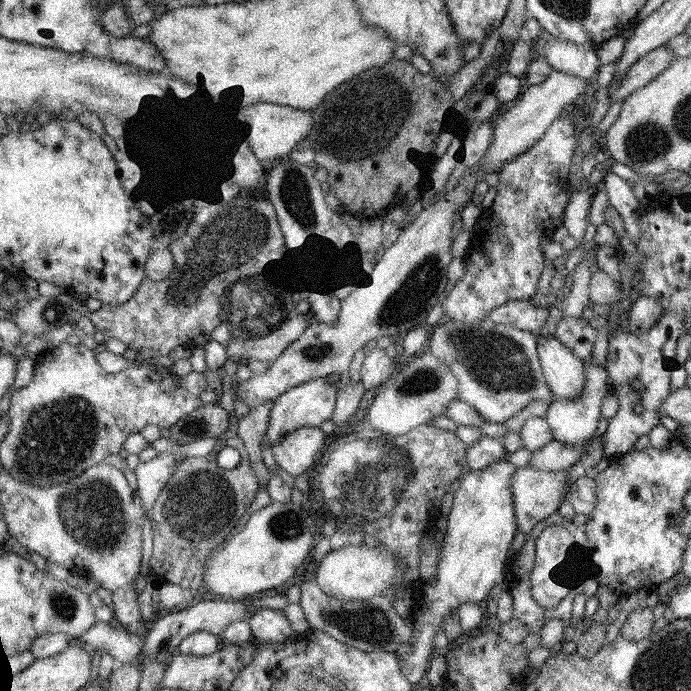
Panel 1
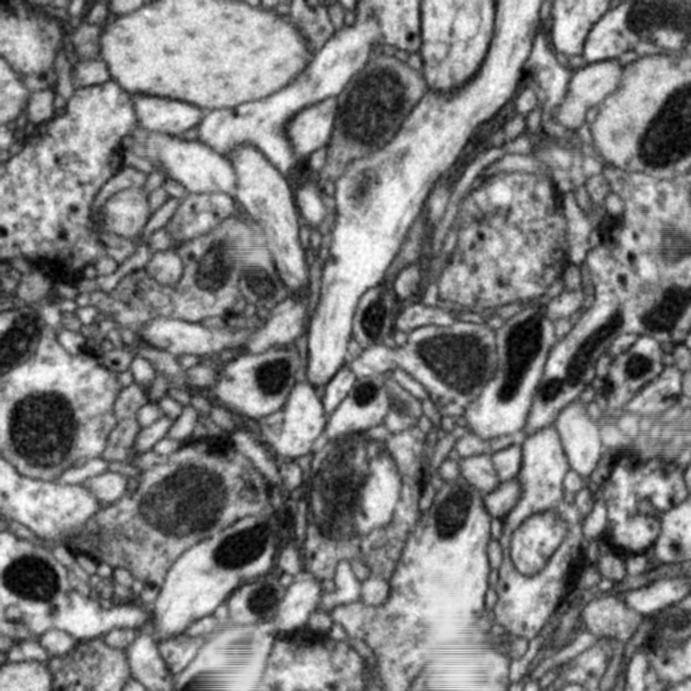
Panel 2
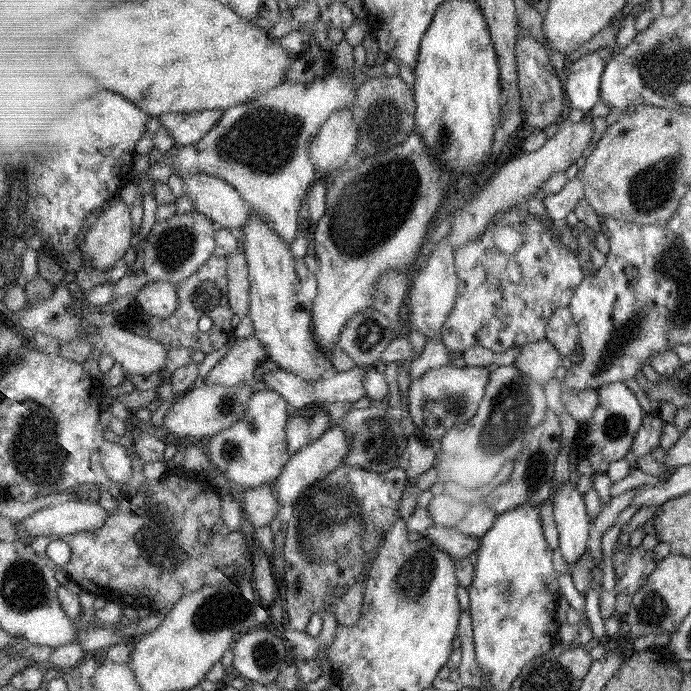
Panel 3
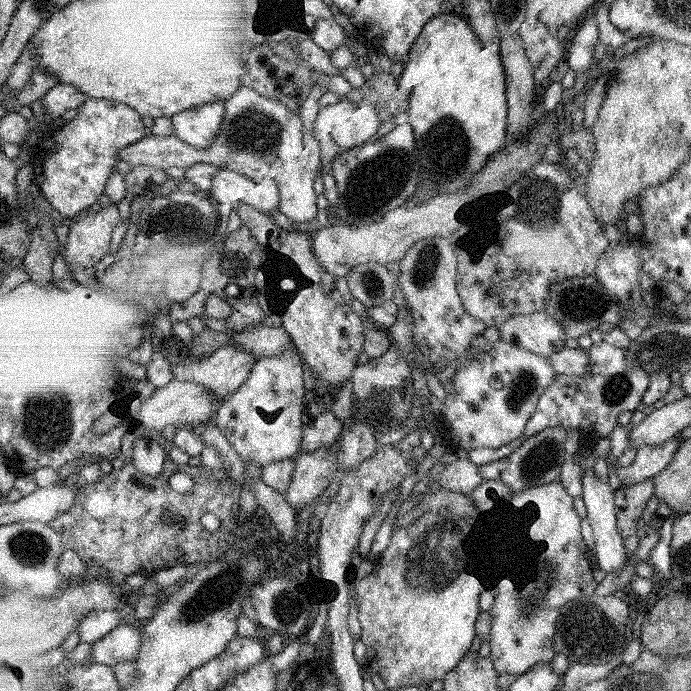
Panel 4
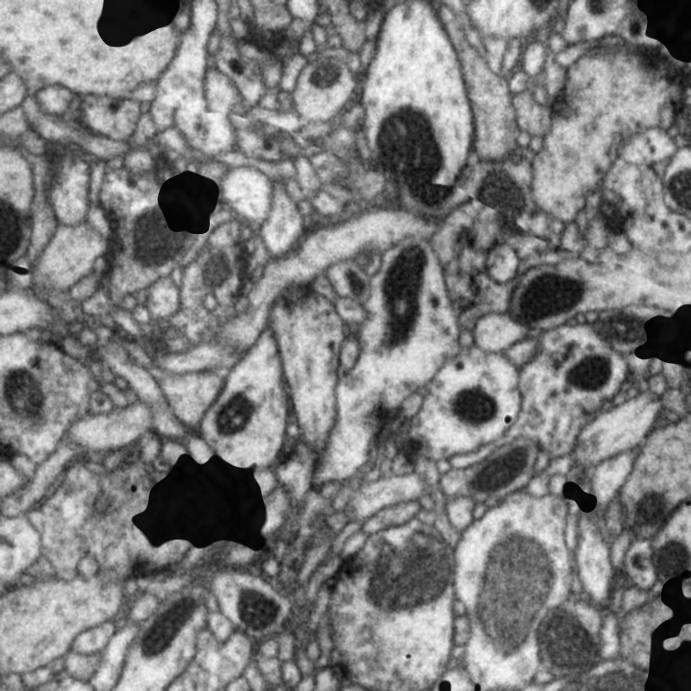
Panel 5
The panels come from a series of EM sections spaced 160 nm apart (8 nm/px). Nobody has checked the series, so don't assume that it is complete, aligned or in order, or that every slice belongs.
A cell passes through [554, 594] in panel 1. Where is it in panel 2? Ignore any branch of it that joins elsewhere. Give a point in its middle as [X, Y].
[536, 540]

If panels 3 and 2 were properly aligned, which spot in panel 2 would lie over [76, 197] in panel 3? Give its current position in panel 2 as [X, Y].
[71, 189]

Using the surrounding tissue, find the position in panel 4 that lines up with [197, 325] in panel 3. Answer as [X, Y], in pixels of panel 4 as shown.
[220, 295]

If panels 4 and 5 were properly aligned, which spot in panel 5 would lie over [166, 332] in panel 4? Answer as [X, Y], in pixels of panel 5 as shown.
[146, 342]

